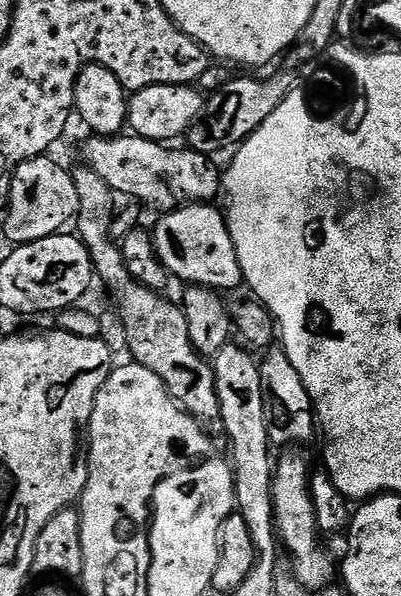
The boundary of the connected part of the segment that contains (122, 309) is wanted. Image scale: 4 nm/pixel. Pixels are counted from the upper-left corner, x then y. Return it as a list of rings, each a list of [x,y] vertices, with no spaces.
[[[79,164],[73,167],[78,212],[76,215],[77,237],[88,248],[90,259],[94,265],[94,273],[99,279],[106,281],[108,289],[114,293],[118,301],[117,314],[122,317],[127,329],[128,354],[139,366],[148,368],[148,372],[156,372],[166,386],[170,397],[203,424],[217,423],[221,416],[221,408],[217,398],[217,386],[214,383],[214,367],[207,359],[196,352],[192,344],[192,336],[188,336],[188,320],[184,316],[181,305],[169,302],[159,291],[149,290],[135,282],[134,277],[122,259],[119,243],[110,236],[110,226],[116,213],[116,195],[91,166]]]

